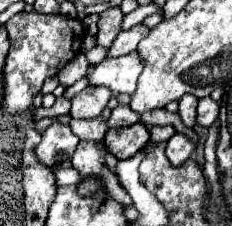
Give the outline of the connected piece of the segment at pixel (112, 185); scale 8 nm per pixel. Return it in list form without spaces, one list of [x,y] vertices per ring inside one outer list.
[[[106,164],[102,167],[102,173],[106,177],[106,187],[110,196],[124,206],[133,205],[130,195],[120,185],[118,178],[108,169]]]

